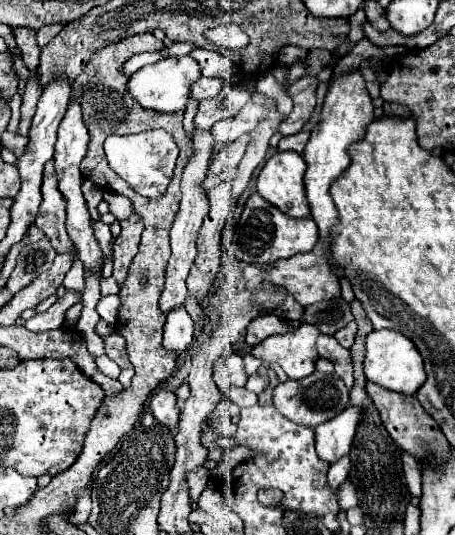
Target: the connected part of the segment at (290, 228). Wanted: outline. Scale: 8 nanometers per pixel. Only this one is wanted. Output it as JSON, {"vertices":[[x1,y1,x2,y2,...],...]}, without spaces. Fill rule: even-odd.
{"vertices":[[253,193,245,203,245,209,241,213,241,221,235,231,235,239,231,239,229,249,243,263,271,265,279,259,289,259,297,253,311,251,315,247,317,239,319,239,317,225,311,217,291,219,291,217,283,215,279,209,275,209,271,203,267,203,259,193]]}

